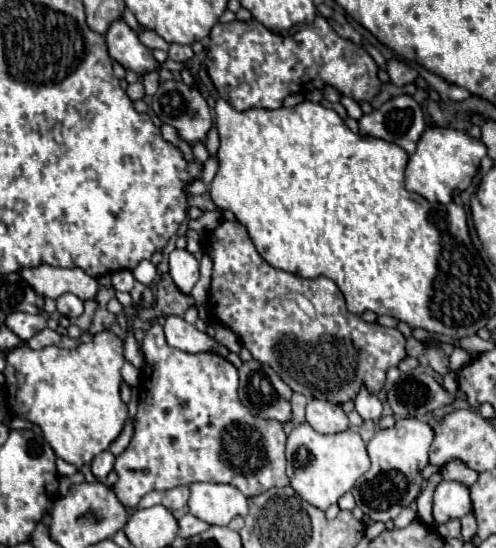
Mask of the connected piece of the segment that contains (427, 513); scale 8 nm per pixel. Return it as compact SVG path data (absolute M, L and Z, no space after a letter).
M435 473L429 483L423 487L421 495L417 497L417 519L425 525L433 525L433 517L431 517L431 497L433 497L433 489L435 485L441 481L441 475Z

